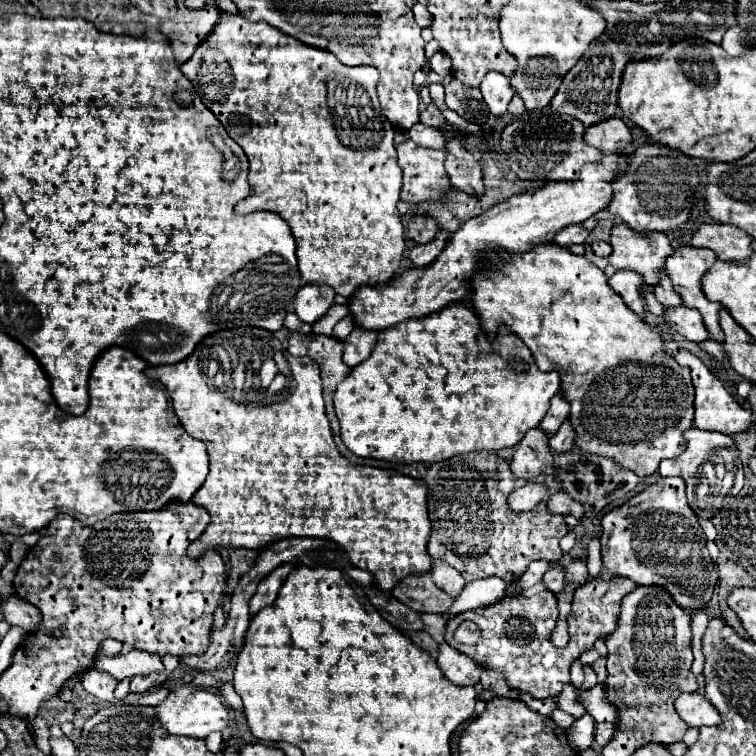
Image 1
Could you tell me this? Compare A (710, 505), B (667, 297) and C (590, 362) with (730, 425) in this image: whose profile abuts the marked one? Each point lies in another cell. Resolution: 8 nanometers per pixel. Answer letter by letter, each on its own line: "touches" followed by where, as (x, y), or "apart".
A: touches (712, 431)
B: apart
C: touches (690, 377)

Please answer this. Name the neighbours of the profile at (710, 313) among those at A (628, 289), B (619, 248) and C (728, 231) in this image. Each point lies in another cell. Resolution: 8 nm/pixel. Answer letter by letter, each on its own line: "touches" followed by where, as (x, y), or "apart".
A: apart
B: touches (667, 257)
C: touches (706, 247)

